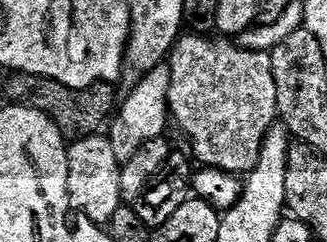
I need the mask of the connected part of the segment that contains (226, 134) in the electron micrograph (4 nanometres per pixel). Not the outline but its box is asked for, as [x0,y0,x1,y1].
[167,34,279,174]

